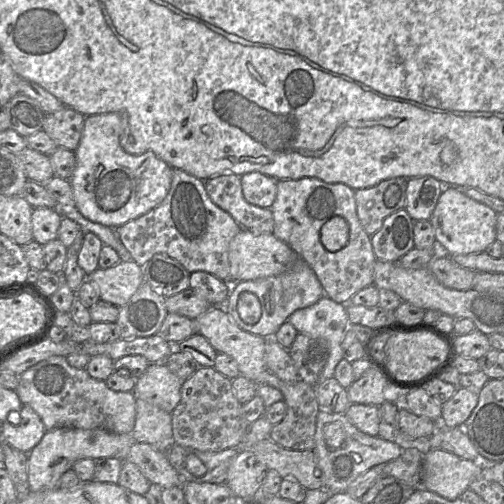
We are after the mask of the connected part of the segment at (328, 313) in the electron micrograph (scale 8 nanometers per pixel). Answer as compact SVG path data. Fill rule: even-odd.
M326 295L315 304L294 311L287 321L298 333L327 342L329 355L319 376L319 383L333 378L336 366L344 358L342 341L351 324L346 304L337 303Z

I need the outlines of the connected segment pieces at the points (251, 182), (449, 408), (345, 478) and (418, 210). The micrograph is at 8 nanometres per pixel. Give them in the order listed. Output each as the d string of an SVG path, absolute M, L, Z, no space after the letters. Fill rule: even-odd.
M260 172L246 173L241 176L243 196L250 204L270 208L276 198L278 181Z
M457 388L454 395L442 404L441 426L445 428L463 427L475 409L480 391Z
M320 409L316 419L315 446L313 449L322 474L323 489L329 493L346 492L348 486L374 466L397 459L404 451L396 443L379 436L370 436L358 430L345 413Z
M431 176L408 179L405 210L414 221L430 220L442 192L452 186Z

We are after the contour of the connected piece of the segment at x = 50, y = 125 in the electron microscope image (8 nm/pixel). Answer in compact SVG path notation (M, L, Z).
M63 107L54 113L47 113L43 130L56 142L57 147L75 151L84 129L85 115Z

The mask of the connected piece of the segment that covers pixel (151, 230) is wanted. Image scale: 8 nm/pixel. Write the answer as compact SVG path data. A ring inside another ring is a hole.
M173 168L171 186L164 200L146 214L115 230L129 258L140 267L155 254L164 253L181 263L189 273L208 272L232 285L229 244L241 229L244 228L210 199L203 180Z

